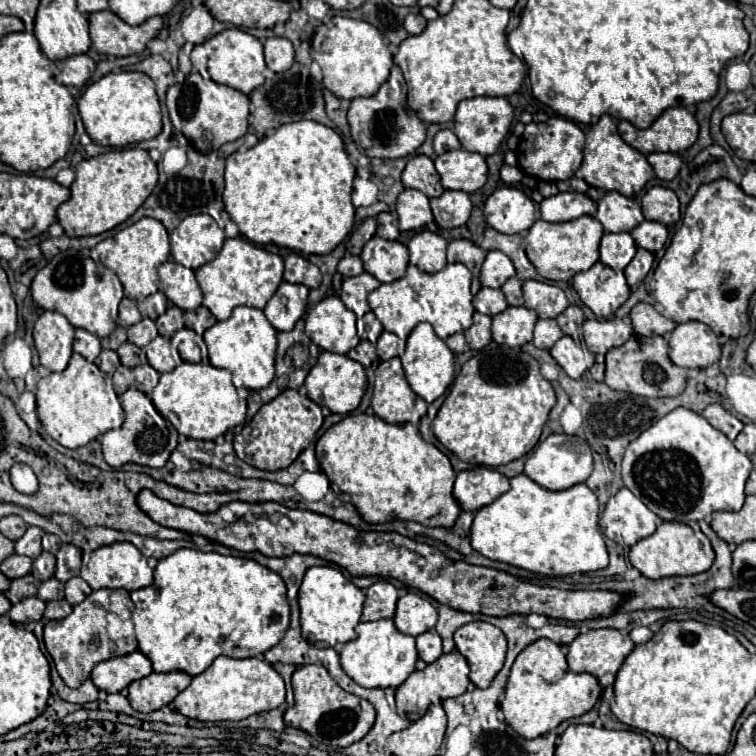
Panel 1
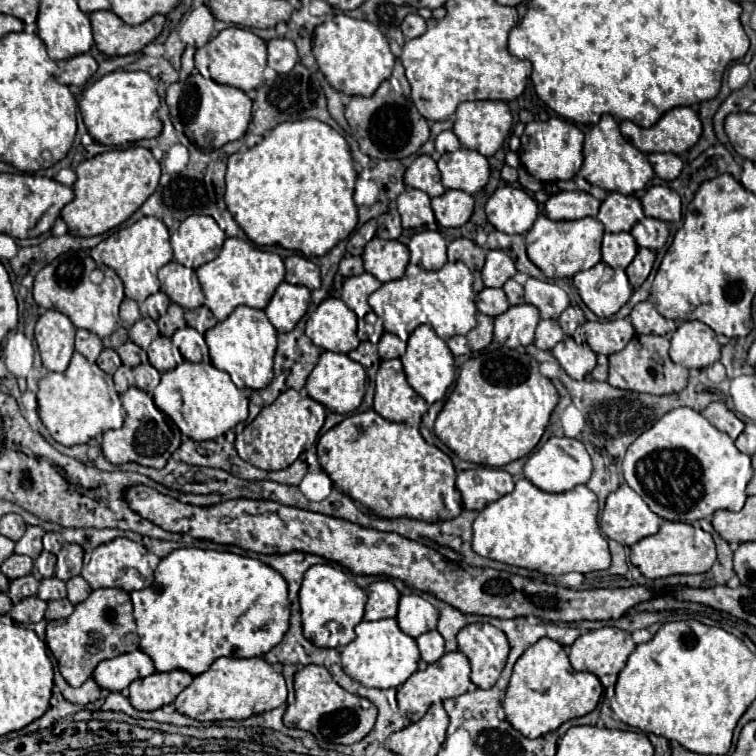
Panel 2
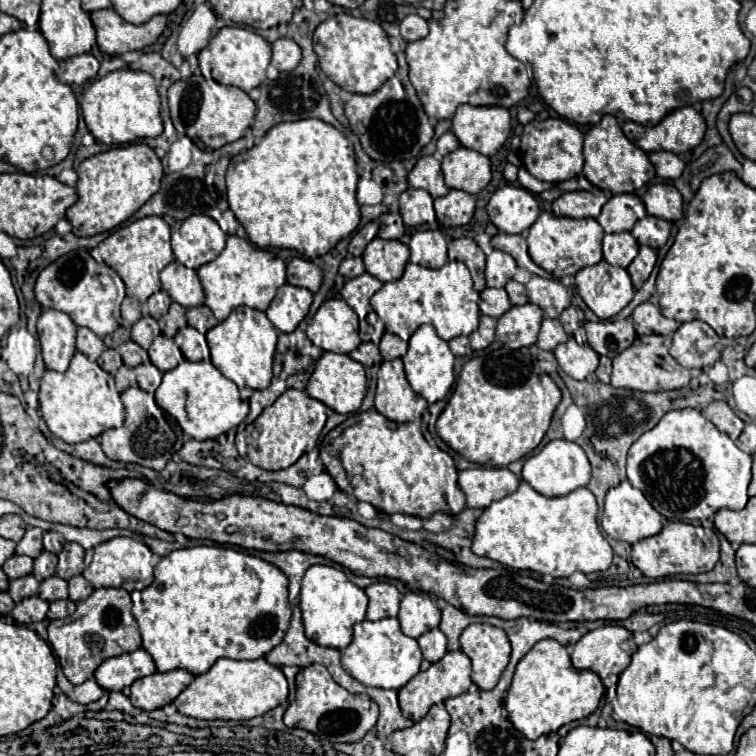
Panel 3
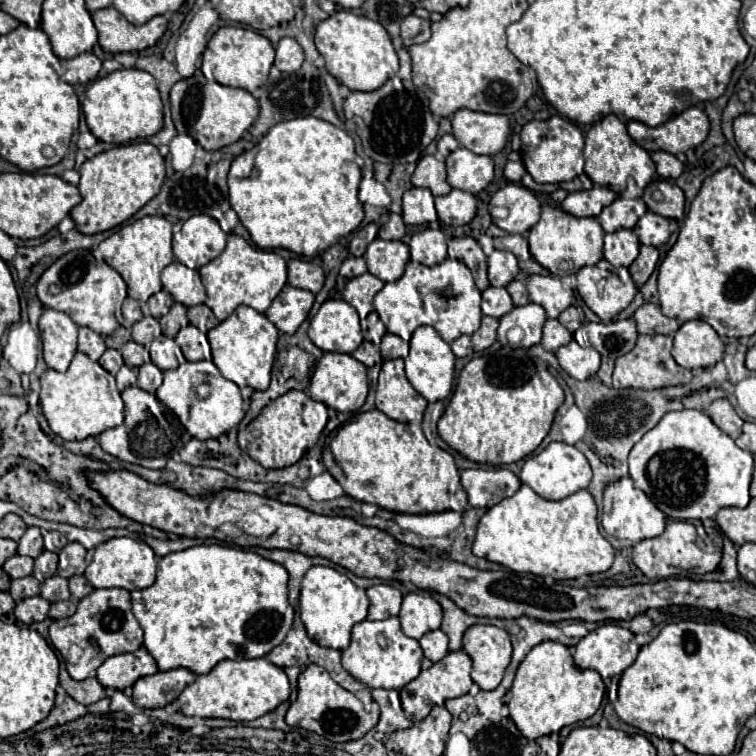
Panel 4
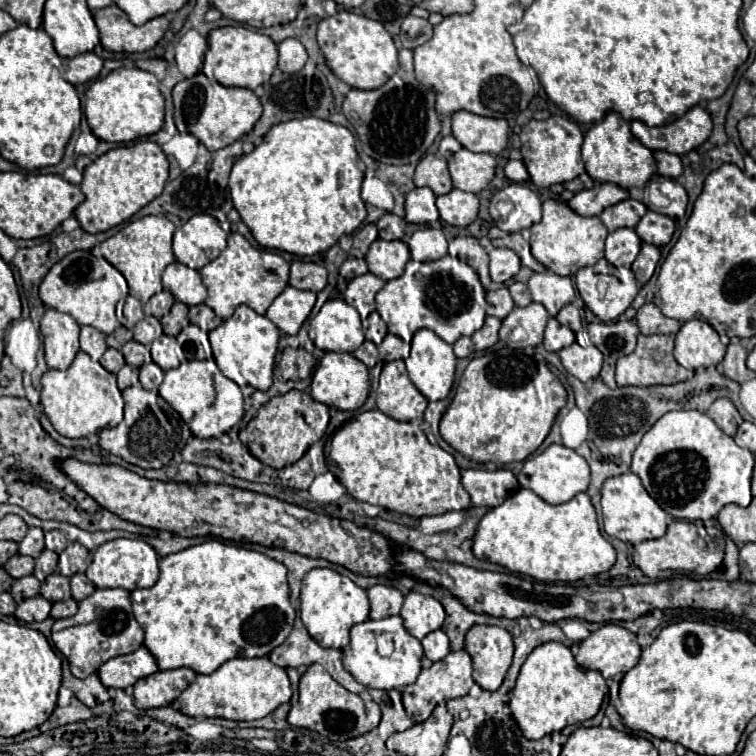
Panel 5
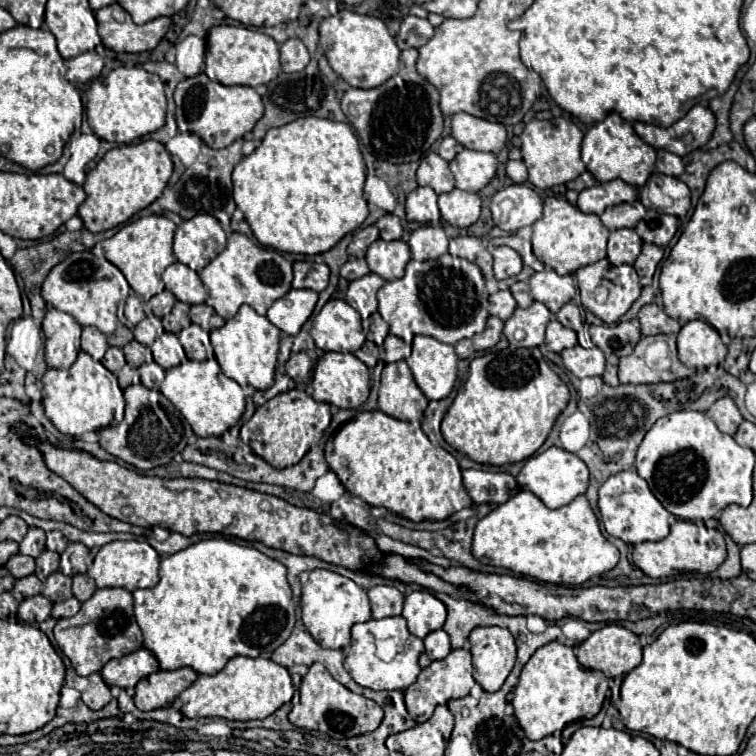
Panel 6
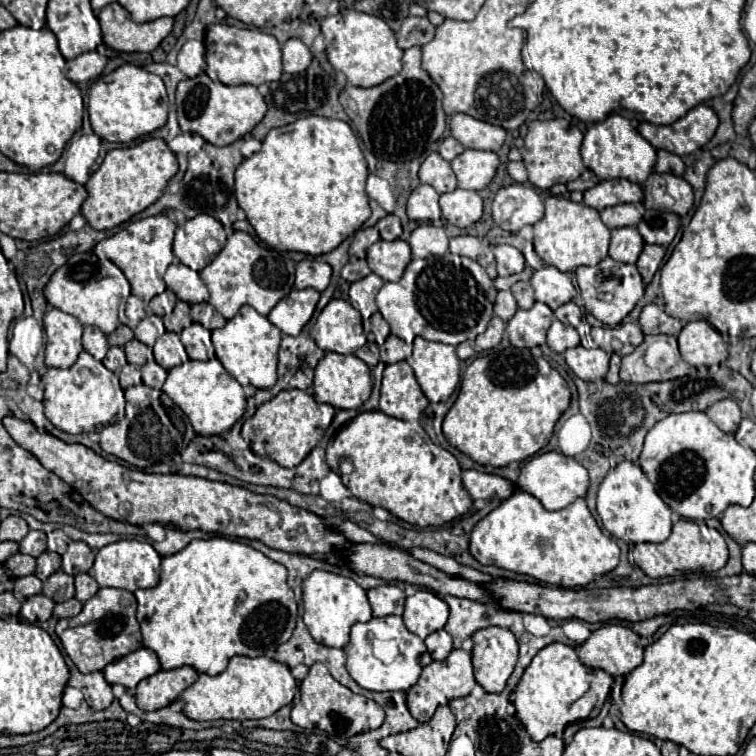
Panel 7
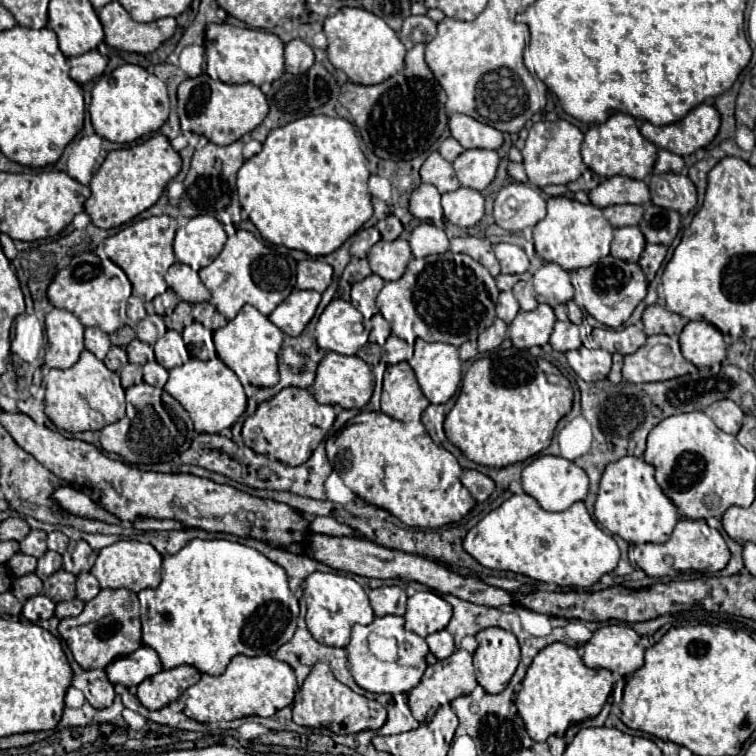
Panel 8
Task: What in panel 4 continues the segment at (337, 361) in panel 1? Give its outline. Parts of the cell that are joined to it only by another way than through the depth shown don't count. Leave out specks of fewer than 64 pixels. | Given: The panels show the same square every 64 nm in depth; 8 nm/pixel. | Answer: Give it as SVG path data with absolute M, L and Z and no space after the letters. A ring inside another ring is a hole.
M324 352L324 356L318 360L316 370L310 380L310 396L316 402L326 404L328 408L334 408L338 412L356 412L364 404L368 396L368 378L366 378L366 366L352 358L350 354L338 354L338 352Z

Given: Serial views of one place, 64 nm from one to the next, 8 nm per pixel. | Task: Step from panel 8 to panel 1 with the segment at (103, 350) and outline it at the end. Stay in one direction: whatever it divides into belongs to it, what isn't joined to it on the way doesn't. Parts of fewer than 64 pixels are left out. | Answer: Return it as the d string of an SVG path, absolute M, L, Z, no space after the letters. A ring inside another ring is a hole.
M76 330L76 338L74 338L74 352L82 354L88 362L94 362L100 354L100 338L90 334L88 330Z

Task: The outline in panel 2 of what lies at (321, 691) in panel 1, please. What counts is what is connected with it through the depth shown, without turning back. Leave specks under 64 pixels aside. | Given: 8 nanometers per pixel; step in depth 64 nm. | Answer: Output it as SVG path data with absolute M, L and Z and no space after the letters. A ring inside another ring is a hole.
M302 666L294 678L296 702L284 714L284 724L290 728L302 728L312 732L318 740L328 740L332 744L354 744L360 742L376 722L376 706L356 694L346 692L342 686L334 682L330 672L324 666Z

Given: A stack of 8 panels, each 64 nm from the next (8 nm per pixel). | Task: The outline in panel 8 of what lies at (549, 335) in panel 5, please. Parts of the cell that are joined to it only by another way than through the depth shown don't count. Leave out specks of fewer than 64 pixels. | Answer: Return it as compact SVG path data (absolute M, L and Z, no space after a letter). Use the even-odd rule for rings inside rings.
M556 322L554 332L550 336L550 344L558 352L568 352L568 350L578 350L582 346L578 326L572 322Z

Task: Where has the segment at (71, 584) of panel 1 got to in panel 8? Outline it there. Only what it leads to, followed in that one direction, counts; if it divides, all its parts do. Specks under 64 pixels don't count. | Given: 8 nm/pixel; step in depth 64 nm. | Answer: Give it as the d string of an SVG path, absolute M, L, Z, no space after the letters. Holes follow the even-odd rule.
M84 572L84 574L78 574L78 580L76 580L76 596L84 602L92 600L98 592L100 592L100 584L98 580L90 574L90 572Z

